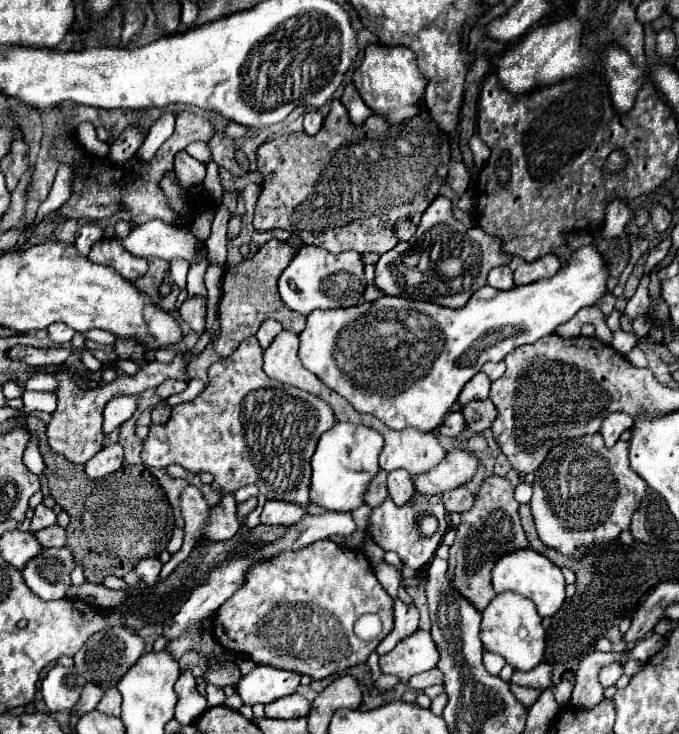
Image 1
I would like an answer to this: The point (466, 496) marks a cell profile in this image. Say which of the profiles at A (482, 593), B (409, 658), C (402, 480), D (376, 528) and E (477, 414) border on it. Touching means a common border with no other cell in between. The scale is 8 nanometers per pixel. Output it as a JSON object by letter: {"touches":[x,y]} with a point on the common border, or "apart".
{"A":{"touches":[470,507]},"B":"apart","C":"apart","D":{"touches":[443,504]},"E":"apart"}

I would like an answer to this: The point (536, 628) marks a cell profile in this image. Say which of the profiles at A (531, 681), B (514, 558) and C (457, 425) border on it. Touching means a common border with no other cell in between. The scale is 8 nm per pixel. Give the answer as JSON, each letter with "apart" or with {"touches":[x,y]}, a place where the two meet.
{"A":{"touches":[530,669]},"B":{"touches":[525,597]},"C":"apart"}

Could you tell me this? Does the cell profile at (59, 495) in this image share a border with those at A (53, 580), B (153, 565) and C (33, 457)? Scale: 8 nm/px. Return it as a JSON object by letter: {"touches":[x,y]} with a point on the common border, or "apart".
{"A":{"touches":[71,555]},"B":{"touches":[143,558]},"C":{"touches":[40,453]}}

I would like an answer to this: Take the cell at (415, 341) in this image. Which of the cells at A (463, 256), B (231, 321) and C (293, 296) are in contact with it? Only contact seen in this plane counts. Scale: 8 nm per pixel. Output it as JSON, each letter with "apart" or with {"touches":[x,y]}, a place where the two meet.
{"A":{"touches":[435,303]},"B":{"touches":[305,325]},"C":{"touches":[334,308]}}

